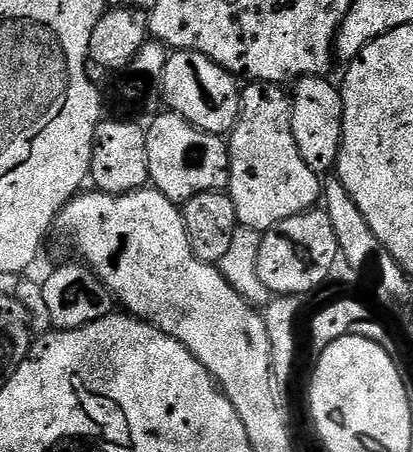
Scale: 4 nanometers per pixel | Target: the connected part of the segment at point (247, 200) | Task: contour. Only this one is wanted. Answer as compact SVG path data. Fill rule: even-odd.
M249 82L241 90L241 114L228 135L229 143L229 184L227 192L235 204L240 225L262 232L275 228L291 216L314 209L323 194L322 179L311 168L303 156L299 156L299 144L295 144L295 132L291 128L293 104L284 85L276 82Z

